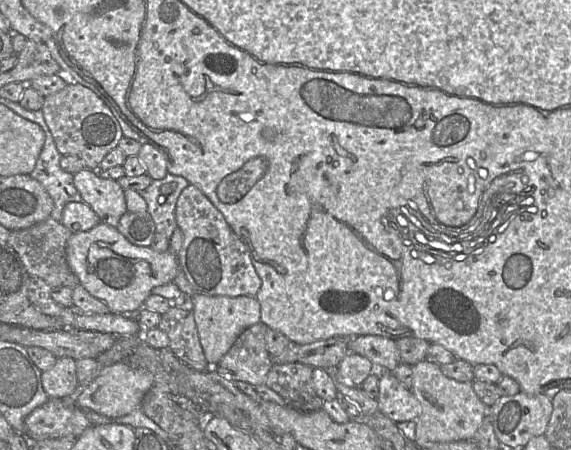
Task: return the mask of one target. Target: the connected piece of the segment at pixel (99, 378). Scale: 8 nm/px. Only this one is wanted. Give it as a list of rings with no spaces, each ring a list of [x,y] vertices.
[[[125,361],[118,362],[98,371],[89,384],[80,388],[77,406],[109,418],[125,416],[140,407],[143,397],[153,384],[154,376],[150,372],[131,368]]]

